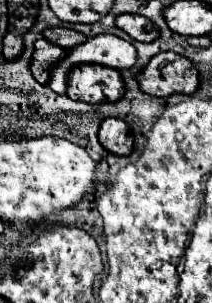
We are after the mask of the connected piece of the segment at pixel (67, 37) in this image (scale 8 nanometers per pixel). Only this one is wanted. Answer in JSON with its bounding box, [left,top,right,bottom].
[44,28,88,50]

